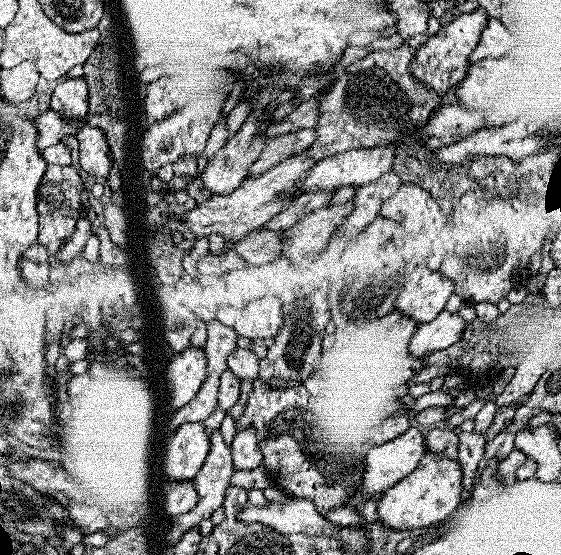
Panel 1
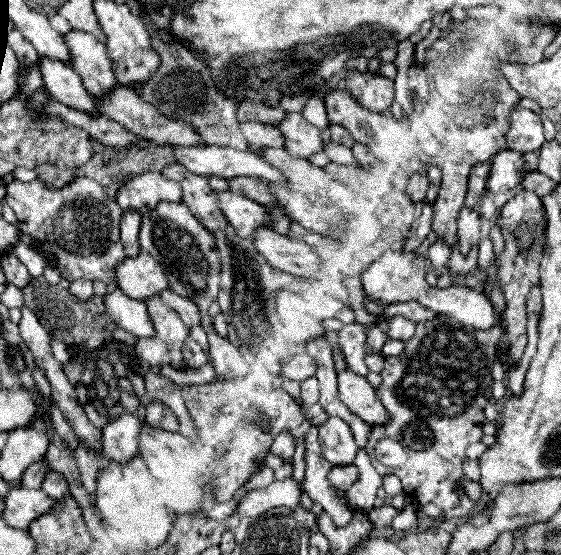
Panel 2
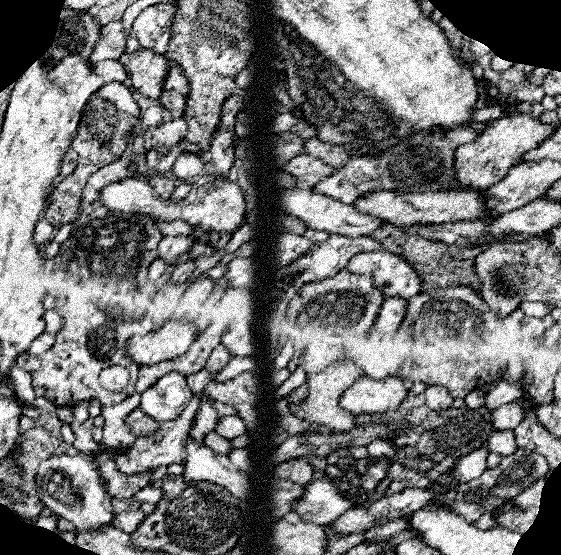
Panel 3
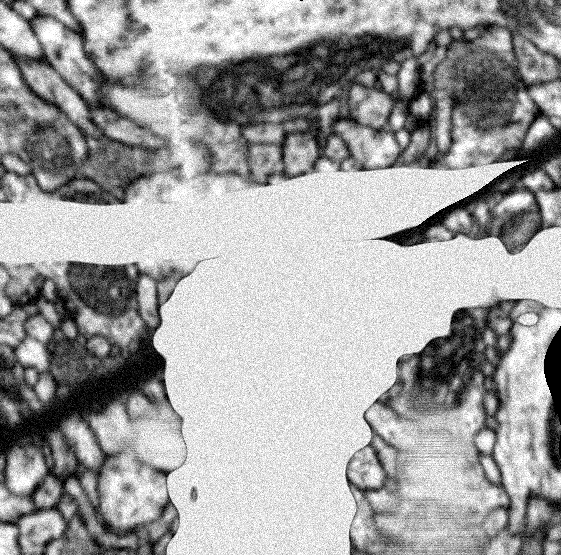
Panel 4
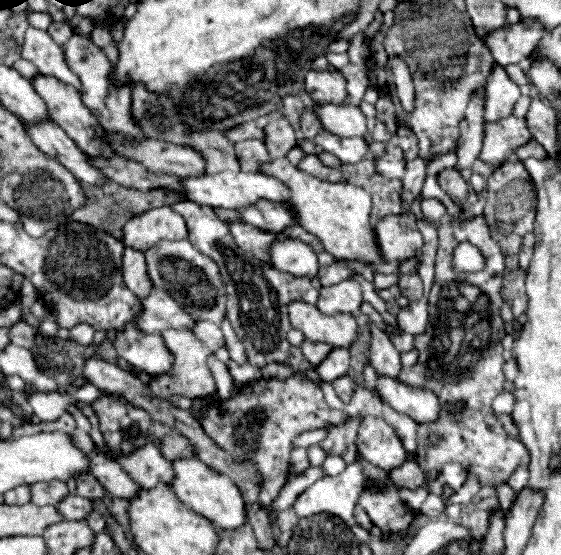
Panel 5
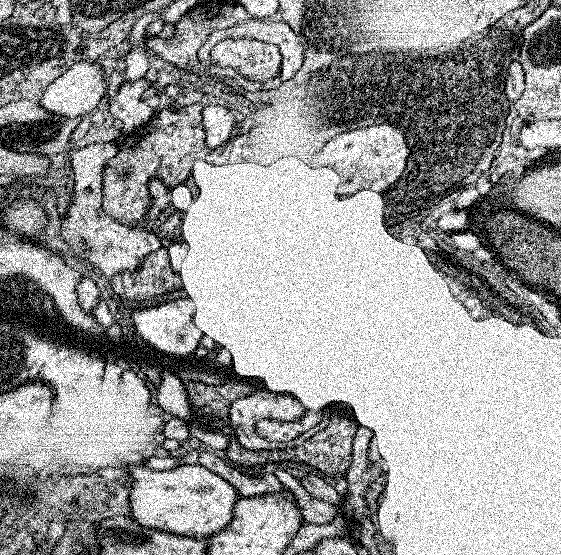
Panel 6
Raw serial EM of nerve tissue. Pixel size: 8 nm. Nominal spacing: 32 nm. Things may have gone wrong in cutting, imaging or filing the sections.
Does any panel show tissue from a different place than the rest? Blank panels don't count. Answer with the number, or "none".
6

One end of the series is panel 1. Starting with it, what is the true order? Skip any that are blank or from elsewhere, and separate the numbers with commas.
1, 2, 3, 4, 5

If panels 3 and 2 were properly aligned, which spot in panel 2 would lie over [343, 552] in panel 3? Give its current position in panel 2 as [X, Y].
[83, 479]

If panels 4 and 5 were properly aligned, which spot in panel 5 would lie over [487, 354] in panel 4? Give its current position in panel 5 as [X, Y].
[508, 329]

